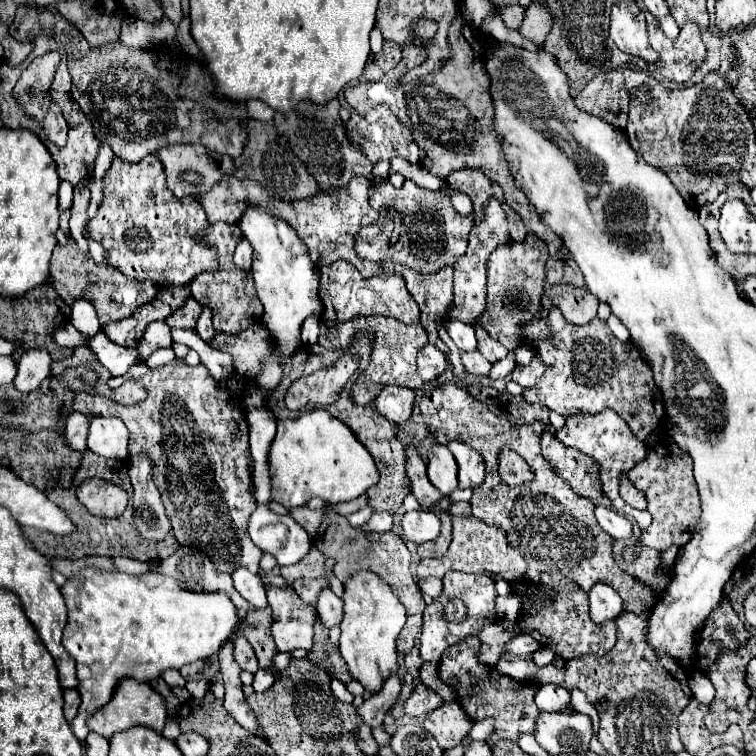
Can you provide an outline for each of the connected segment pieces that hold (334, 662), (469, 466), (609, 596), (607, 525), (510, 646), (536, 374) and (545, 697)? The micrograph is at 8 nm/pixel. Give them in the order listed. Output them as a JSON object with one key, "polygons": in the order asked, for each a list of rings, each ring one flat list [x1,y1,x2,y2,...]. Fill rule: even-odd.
{"polygons":[[[316,619,316,623,314,623,314,647,308,653,308,659,314,665,326,669,330,677,336,677,344,683,352,681,352,677,344,665,344,659,340,657,338,647,332,645,328,639,328,627,324,627,320,623,320,619]],[[450,441,448,449,452,451,452,455,458,463,458,481,460,481,458,487,474,489,474,487,482,485,482,481,486,477,486,465,484,465,482,455,462,441]],[[596,583,590,589,590,617,596,623,604,623,606,619,614,619,622,613,620,595,608,587,608,583]],[[596,507,596,519,598,519,600,527,606,533,610,533,614,539,628,539,632,535,632,523,612,509]],[[520,633,520,635,516,635,510,643,506,643,506,653,526,657,526,655,530,655,532,651,536,651,538,647,540,647,540,643,538,643,536,639,532,639,532,637,526,635,526,633]],[[534,355,528,365,516,365,516,369,512,371,512,381,516,381,522,387,534,387,546,369,548,365,544,365,544,361,540,361,540,357]],[[554,684,538,687,534,701,540,711,560,712,571,702,570,692,562,687,558,687,560,692,554,692,554,687]]]}

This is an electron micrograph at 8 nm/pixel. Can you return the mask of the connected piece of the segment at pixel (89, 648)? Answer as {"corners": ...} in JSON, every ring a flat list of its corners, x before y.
{"corners":[[88,567,70,577,60,591,68,607,68,623,64,627,62,645,76,661,78,691,82,697,80,711,72,721,72,731,80,741,86,739,86,727,82,727,86,719,112,699,122,679,152,683,168,669,182,669,184,665,190,665,198,659,206,659,214,655,240,625,236,607,226,595,184,591,172,577,166,577,162,573,144,573,140,577,130,577,120,571,102,571]]}

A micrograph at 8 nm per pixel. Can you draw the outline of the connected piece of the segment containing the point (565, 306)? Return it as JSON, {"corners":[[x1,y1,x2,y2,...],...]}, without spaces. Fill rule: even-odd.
{"corners":[[552,285,542,293,542,309,562,309,562,315,574,325,586,325,596,317,598,299,586,287]]}

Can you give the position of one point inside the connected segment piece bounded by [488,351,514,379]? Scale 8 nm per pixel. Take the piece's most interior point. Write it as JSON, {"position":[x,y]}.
{"position":[501,369]}

